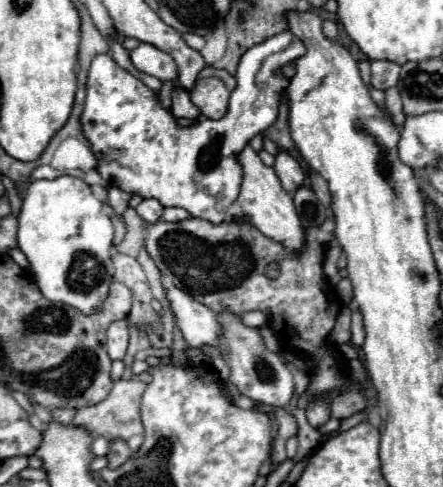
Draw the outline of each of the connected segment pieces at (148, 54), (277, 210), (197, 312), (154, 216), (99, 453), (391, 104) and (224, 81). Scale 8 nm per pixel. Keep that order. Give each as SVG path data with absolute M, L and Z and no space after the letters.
M140 43L130 55L132 55L132 63L136 69L140 69L148 75L154 75L162 83L164 81L172 83L178 79L178 67L176 67L174 59L168 53L160 51L158 47L148 45L148 43Z
M246 147L238 159L242 163L242 185L238 205L250 217L252 225L258 231L274 239L276 243L282 243L292 255L300 255L302 247L306 247L306 229L302 227L302 221L294 209L292 197L282 189L278 175L260 161L260 157L252 151L252 147Z
M174 285L166 287L166 299L168 299L170 309L174 313L178 329L182 331L188 345L192 345L192 347L202 347L202 345L218 347L222 329L216 321L214 311L210 311L206 305L198 303L194 297L186 295L186 291L182 291Z
M144 199L138 207L136 207L138 215L146 221L146 223L156 223L162 217L164 207L158 203L158 199Z
M96 437L96 439L92 441L92 445L90 445L90 451L92 451L92 455L96 455L96 457L104 457L104 455L108 453L108 449L110 449L110 441L104 439L104 437Z
M392 87L392 89L386 91L386 105L388 105L388 113L390 113L392 123L400 129L400 127L404 125L406 115L404 115L404 111L402 111L402 99L400 99L396 87Z
M204 67L196 81L198 87L190 91L190 99L200 109L200 113L208 119L220 119L228 111L230 93L236 87L236 79L222 69Z

